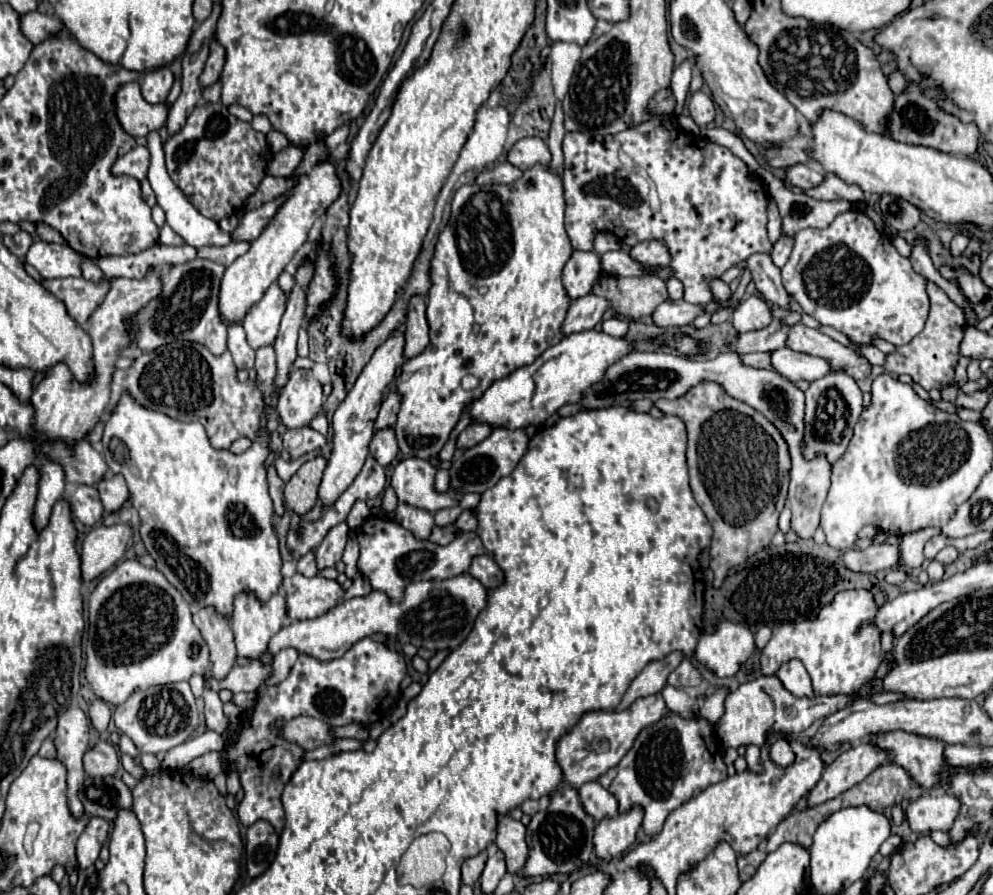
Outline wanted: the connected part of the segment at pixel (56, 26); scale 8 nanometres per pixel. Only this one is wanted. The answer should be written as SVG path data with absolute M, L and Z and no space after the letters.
M30 12L22 16L22 32L26 32L26 38L32 44L40 44L50 36L56 36L58 32L62 32L62 28L64 26L60 18L50 18L40 12Z

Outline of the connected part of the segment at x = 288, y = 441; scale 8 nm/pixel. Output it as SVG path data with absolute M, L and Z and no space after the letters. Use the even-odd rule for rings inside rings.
M308 426L288 430L284 434L284 448L290 452L292 460L306 454L306 452L314 452L314 450L322 448L324 444L326 444L326 436L322 436L320 432L308 428Z

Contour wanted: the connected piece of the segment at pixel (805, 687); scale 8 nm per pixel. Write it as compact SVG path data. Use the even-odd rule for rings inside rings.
M790 660L790 662L784 662L778 672L776 672L776 678L782 682L782 686L792 692L794 696L814 696L812 692L812 684L810 684L810 676L804 668L804 664L800 660Z

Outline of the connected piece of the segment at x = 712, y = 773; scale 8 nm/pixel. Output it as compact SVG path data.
M668 712L638 734L634 746L620 760L618 776L608 790L618 796L620 812L636 804L642 806L642 828L646 834L658 834L670 812L686 804L690 798L698 796L710 784L716 784L728 776L726 764L720 760L722 758L718 758L718 744L714 746L712 724L706 718L698 716L684 720L676 712Z

